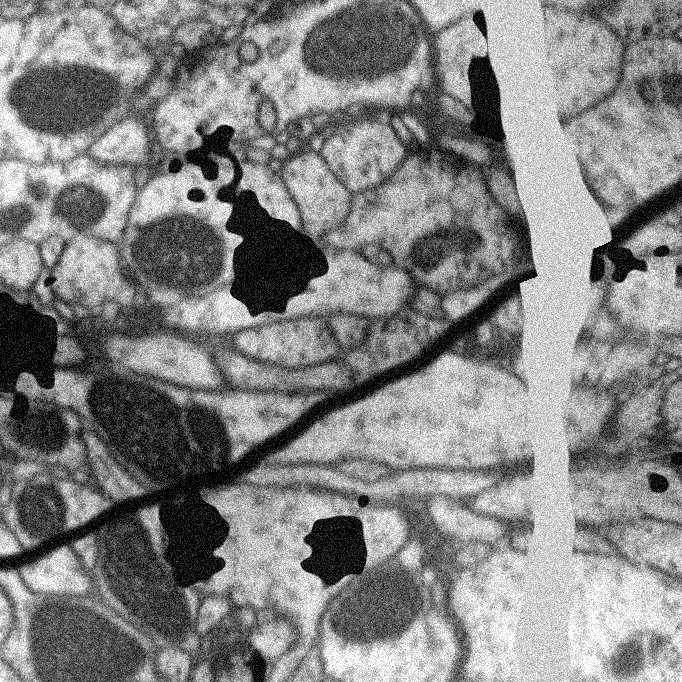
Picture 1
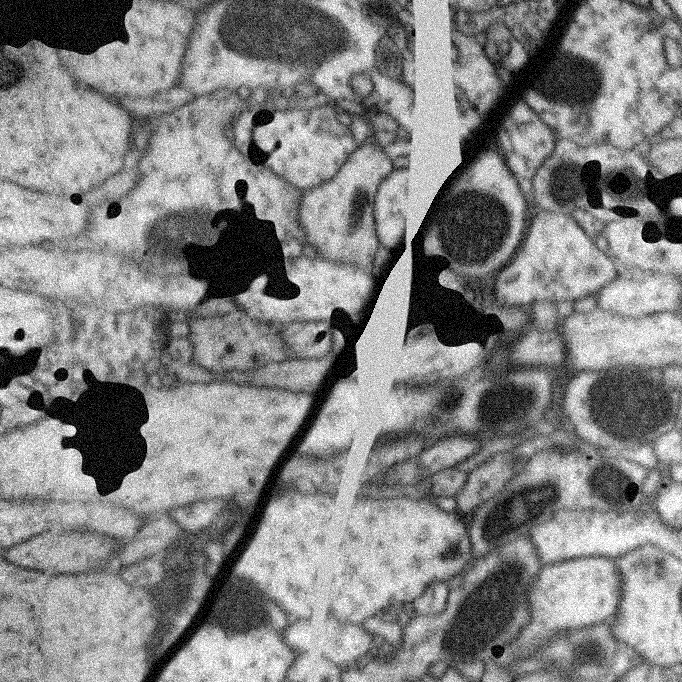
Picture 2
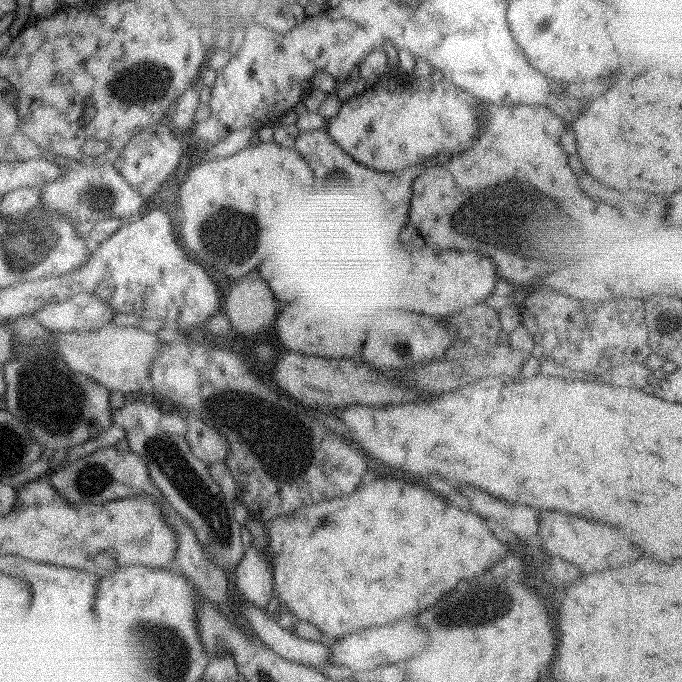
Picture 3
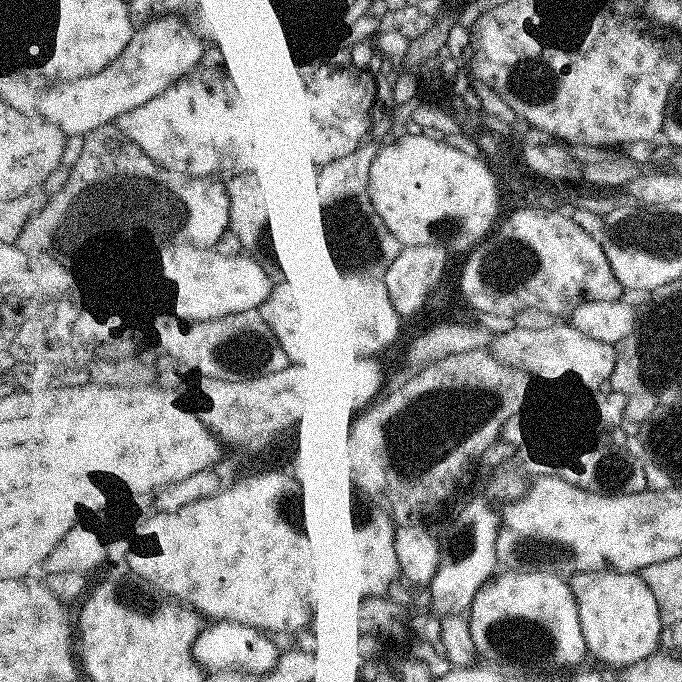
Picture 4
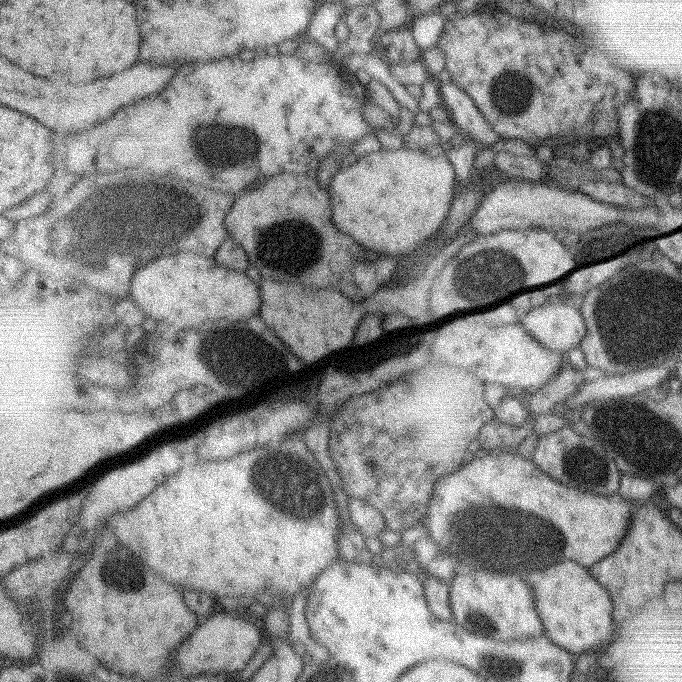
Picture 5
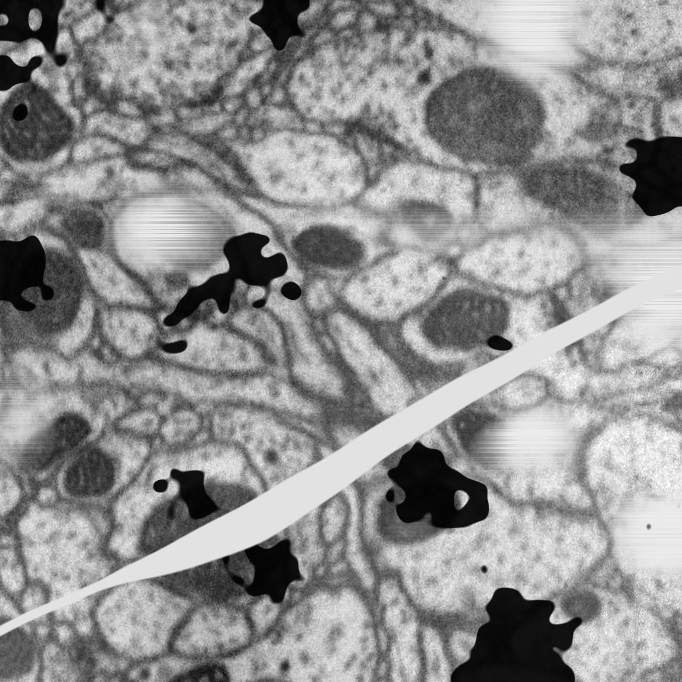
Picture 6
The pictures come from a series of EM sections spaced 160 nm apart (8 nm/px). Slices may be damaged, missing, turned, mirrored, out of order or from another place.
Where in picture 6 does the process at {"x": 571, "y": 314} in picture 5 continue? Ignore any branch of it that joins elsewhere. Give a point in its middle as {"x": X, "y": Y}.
{"x": 132, "y": 334}

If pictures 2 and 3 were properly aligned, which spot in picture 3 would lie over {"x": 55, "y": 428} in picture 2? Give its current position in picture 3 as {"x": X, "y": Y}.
{"x": 635, "y": 419}

